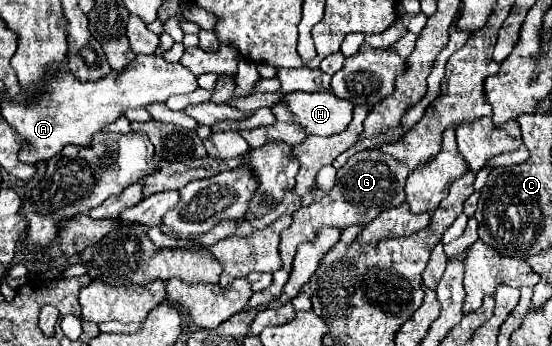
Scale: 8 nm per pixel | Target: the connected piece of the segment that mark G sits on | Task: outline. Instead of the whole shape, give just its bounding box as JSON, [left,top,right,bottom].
[247,149,409,309]

